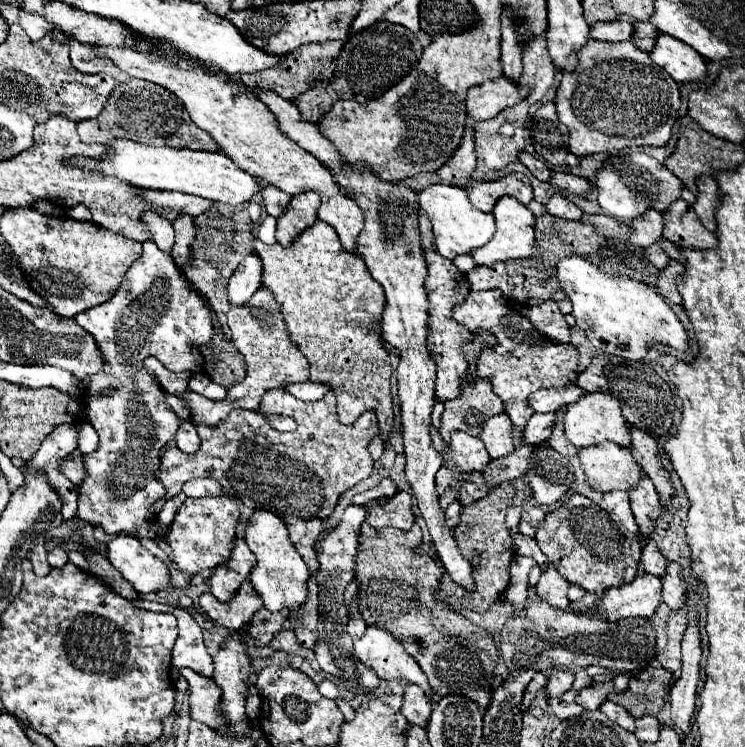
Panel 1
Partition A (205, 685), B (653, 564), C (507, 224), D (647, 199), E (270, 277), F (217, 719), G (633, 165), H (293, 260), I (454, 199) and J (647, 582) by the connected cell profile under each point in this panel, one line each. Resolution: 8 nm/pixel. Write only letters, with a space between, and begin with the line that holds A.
A F
B
C
D G
E H
I
J

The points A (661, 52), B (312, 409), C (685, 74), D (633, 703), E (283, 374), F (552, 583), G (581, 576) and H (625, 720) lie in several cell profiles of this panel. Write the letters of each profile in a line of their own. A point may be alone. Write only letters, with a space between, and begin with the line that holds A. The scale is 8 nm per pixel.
A C
B
D
E
F
G
H

